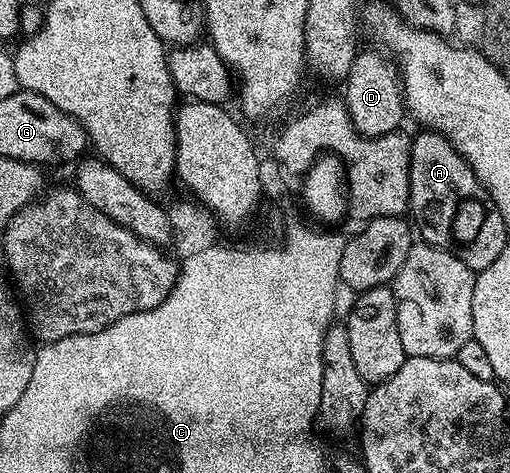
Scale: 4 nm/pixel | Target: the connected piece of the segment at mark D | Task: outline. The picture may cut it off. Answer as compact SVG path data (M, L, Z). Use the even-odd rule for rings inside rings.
M361 50L358 51L355 62L351 62L351 70L344 78L345 109L360 135L370 137L396 132L402 127L401 119L406 119L407 109L405 93L401 91L401 77L398 69L390 64L377 52Z

